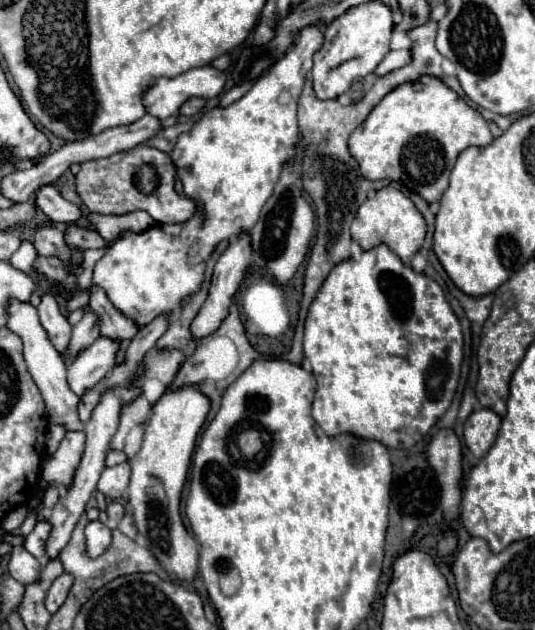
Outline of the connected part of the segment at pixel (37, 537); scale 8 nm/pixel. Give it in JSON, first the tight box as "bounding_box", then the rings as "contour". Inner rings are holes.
{"bounding_box":[25,521,51,559],"contour":[[[39,521],[39,523],[35,525],[35,529],[25,537],[25,549],[27,549],[33,557],[37,557],[37,559],[45,559],[45,557],[47,557],[47,555],[45,555],[45,541],[47,541],[49,533],[51,533],[49,521]]]}

